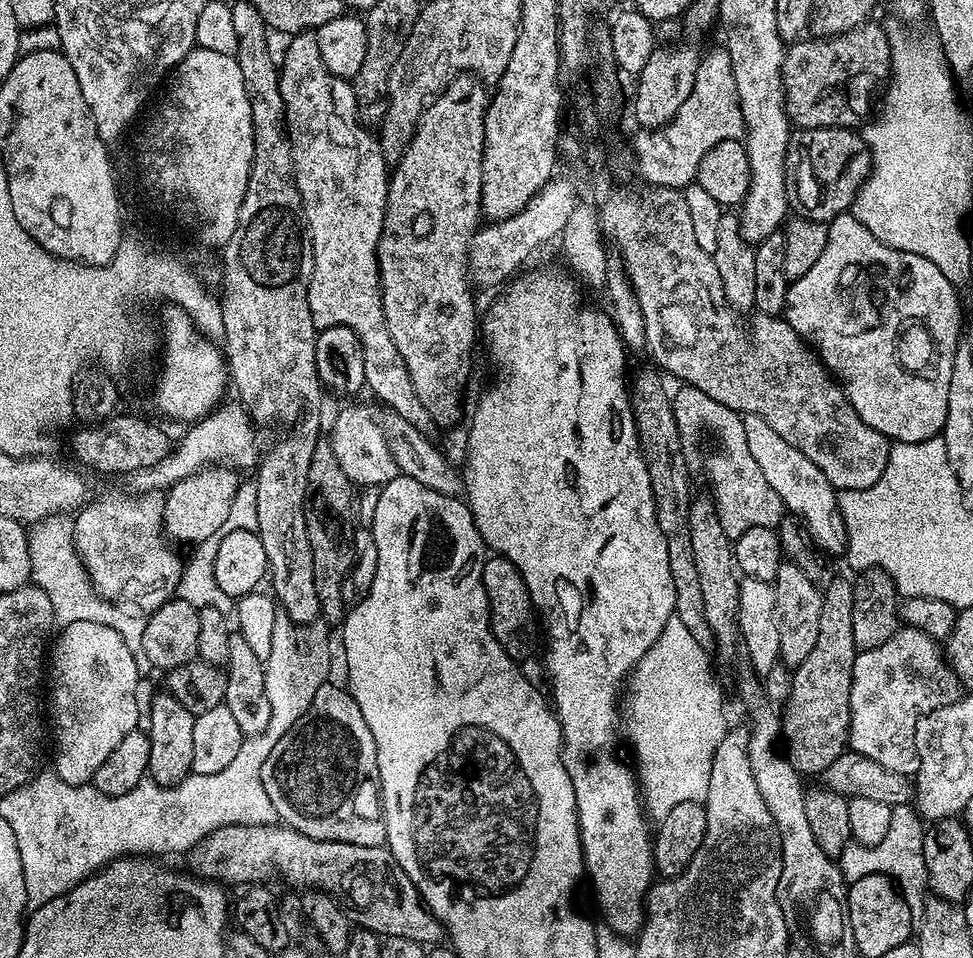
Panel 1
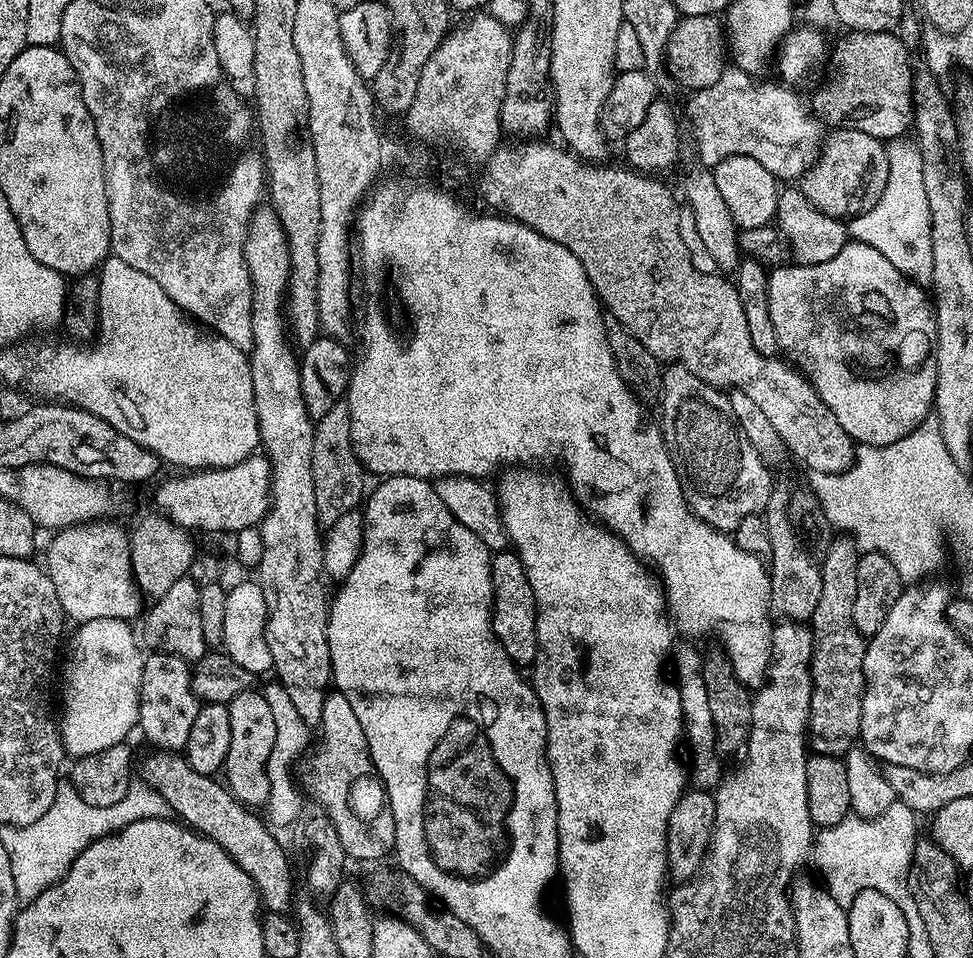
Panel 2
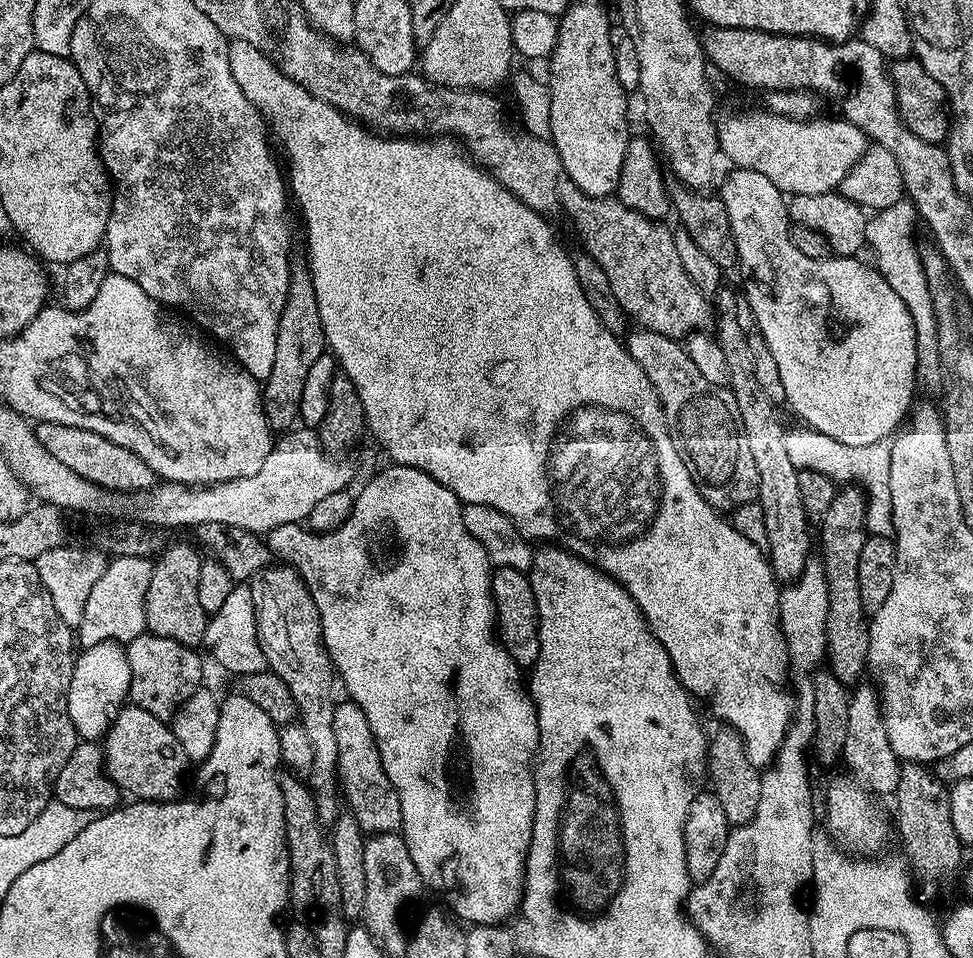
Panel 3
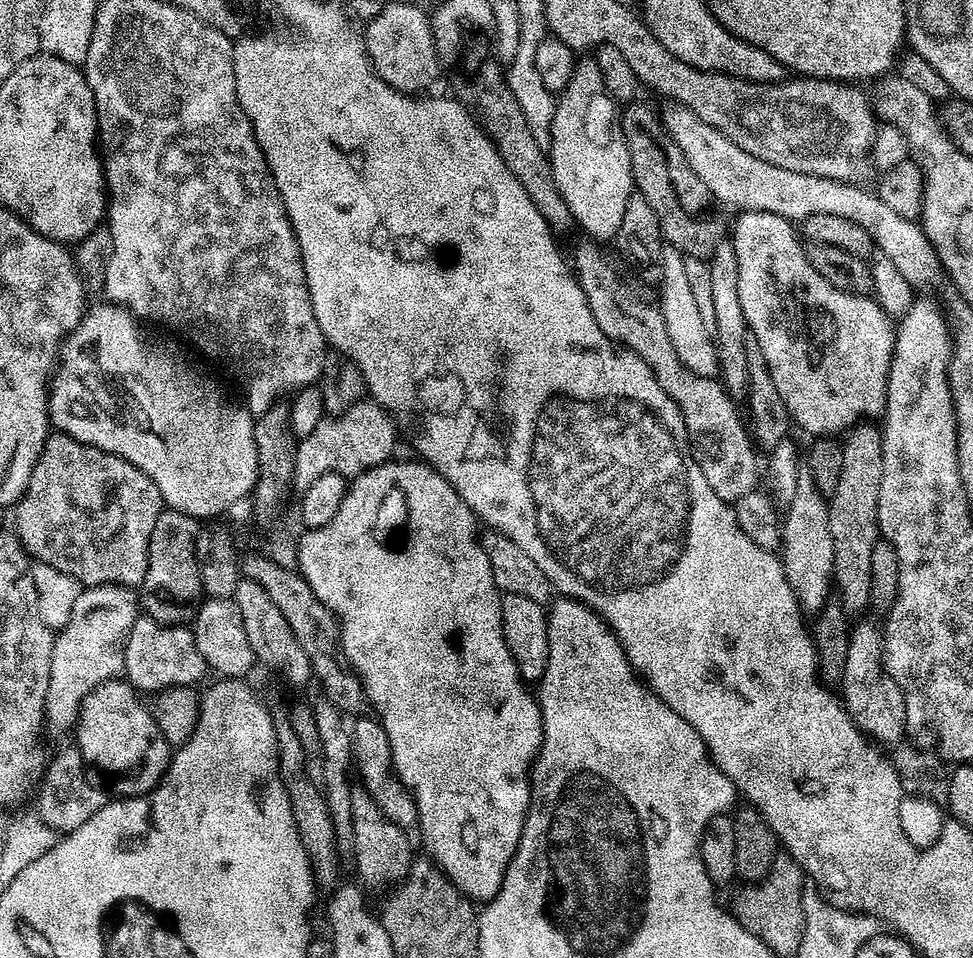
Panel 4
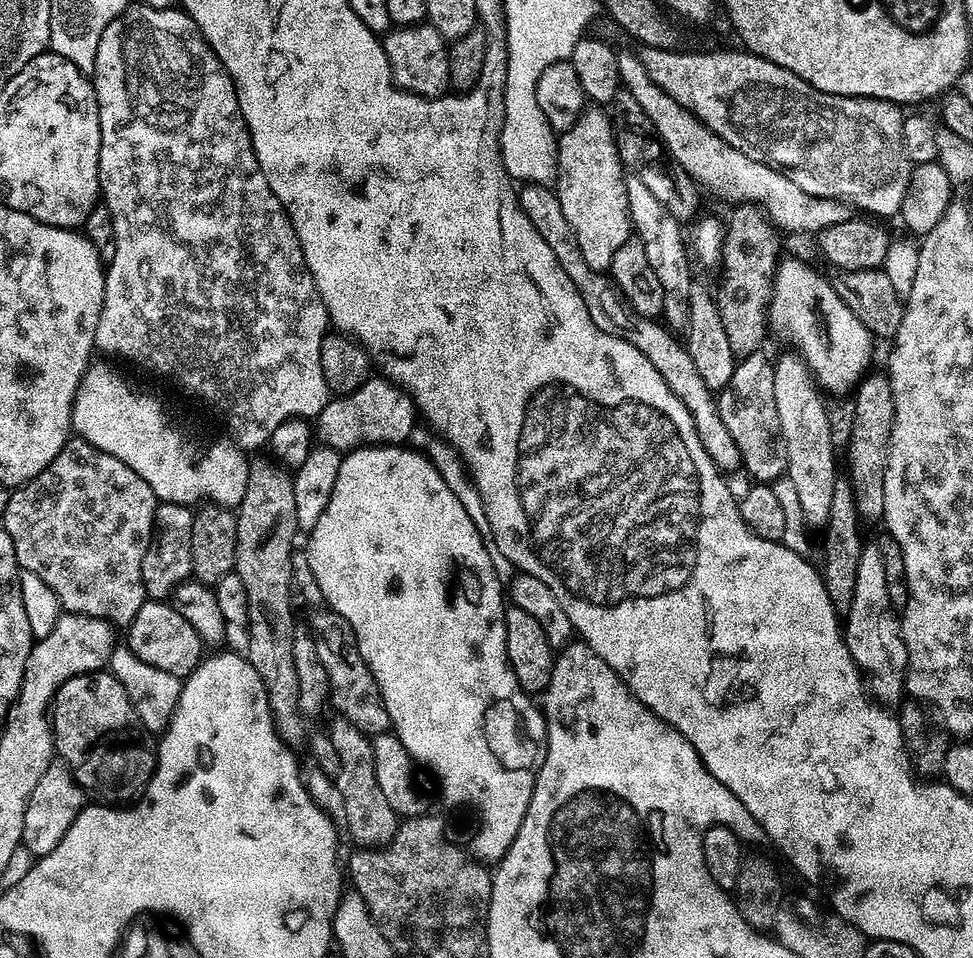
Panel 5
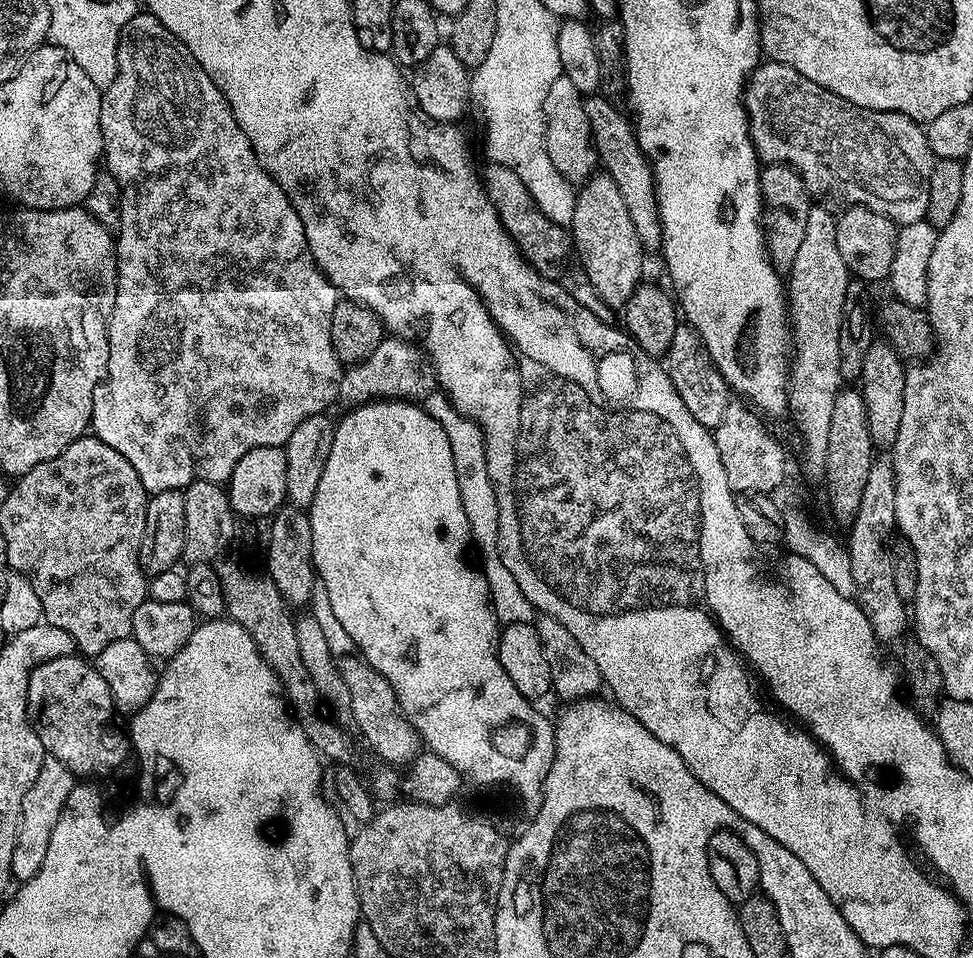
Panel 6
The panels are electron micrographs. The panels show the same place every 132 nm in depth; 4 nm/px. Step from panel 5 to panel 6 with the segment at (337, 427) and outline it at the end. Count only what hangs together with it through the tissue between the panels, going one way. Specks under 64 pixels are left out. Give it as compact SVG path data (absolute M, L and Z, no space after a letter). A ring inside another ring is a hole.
M389 335L378 346L374 346L374 352L360 364L353 364L343 369L340 377L339 399L345 400L345 405L355 406L367 404L369 400L411 400L423 402L432 392L437 391L436 372L432 368L429 357L424 355L423 348L411 340L401 340L398 336Z

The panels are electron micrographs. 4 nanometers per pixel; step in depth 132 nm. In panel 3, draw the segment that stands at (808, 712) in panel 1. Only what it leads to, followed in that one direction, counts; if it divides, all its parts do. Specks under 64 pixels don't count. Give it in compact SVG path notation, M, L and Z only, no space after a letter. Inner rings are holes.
M844 486L839 489L830 502L830 510L826 510L826 518L818 521L818 556L824 561L824 573L830 590L830 614L826 618L826 634L828 635L827 667L845 686L852 686L861 679L860 676L868 668L868 621L869 617L862 606L862 594L858 594L858 558L862 554L862 546L870 535L865 527L867 518L867 499L865 493L856 486Z

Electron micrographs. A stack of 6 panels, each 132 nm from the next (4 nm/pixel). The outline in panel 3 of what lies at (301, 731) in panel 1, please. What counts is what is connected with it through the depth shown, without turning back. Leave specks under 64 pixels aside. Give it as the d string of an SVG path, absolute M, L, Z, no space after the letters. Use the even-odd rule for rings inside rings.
M341 700L334 707L334 739L340 751L338 784L343 799L348 799L347 811L366 834L396 832L402 825L402 806L390 778L386 778L374 734L370 734L370 722L366 722L366 714L353 700Z

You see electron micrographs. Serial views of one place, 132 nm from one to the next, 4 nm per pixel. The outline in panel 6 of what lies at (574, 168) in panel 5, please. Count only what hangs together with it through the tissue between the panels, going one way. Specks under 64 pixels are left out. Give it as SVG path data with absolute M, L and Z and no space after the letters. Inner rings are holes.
M600 170L589 176L577 191L570 235L578 263L586 278L590 278L590 286L594 286L598 298L613 310L623 309L642 282L646 249L640 245L638 230L634 230L622 194L607 172Z

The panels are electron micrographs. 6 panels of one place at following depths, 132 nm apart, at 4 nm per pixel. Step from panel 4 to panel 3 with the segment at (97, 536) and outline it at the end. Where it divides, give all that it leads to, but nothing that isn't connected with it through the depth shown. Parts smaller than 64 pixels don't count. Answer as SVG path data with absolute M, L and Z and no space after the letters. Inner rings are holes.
M58 422L37 423L36 437L42 446L58 462L68 466L74 474L99 484L113 492L144 492L157 483L156 473L134 454L134 450L126 450L126 446L118 446L118 442L110 442L110 438L102 438L102 434L94 434L94 430L78 430L78 426L62 426Z

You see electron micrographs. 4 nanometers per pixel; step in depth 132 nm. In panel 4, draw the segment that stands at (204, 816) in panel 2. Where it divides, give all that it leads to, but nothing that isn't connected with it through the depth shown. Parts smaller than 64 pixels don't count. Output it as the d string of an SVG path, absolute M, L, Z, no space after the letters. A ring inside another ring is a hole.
M127 679L103 680L86 694L74 725L74 744L80 749L85 765L92 767L93 764L98 771L105 772L112 783L111 791L120 798L153 792L164 779L170 759L170 745L162 738L151 707L139 699L143 700Z

